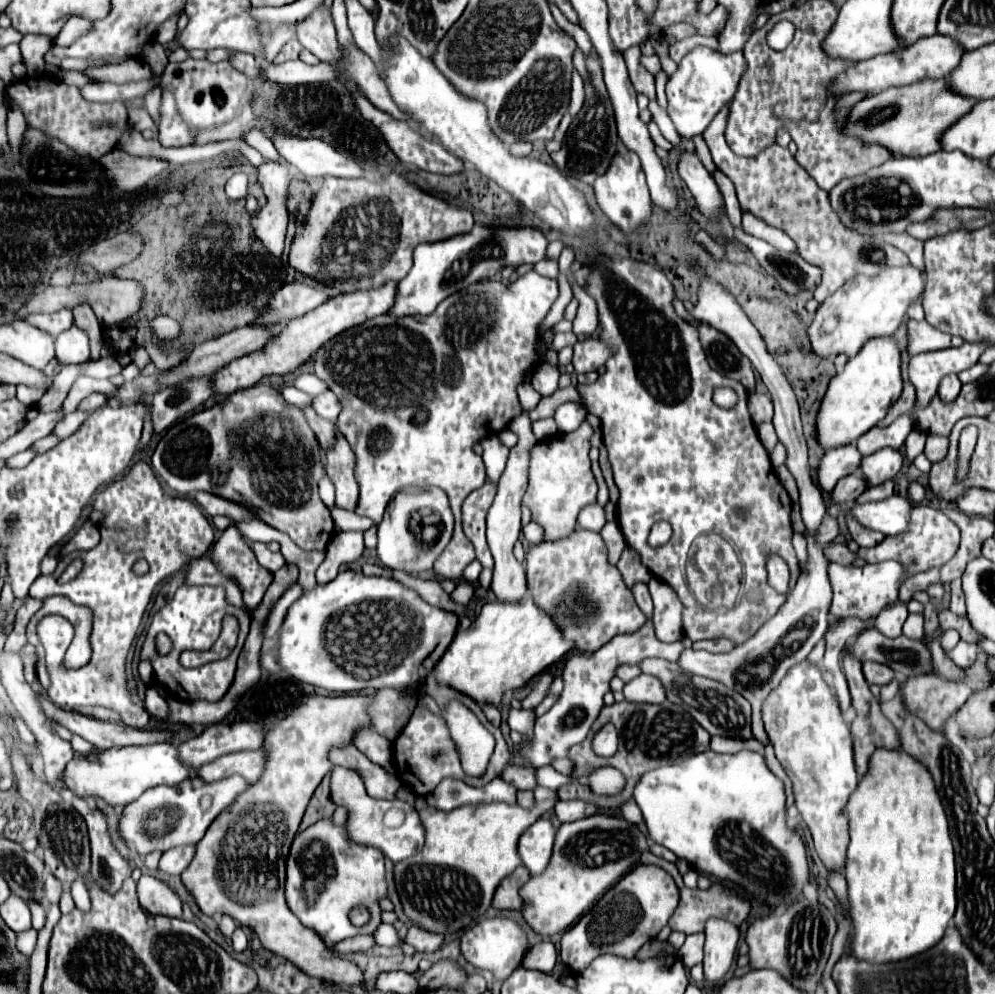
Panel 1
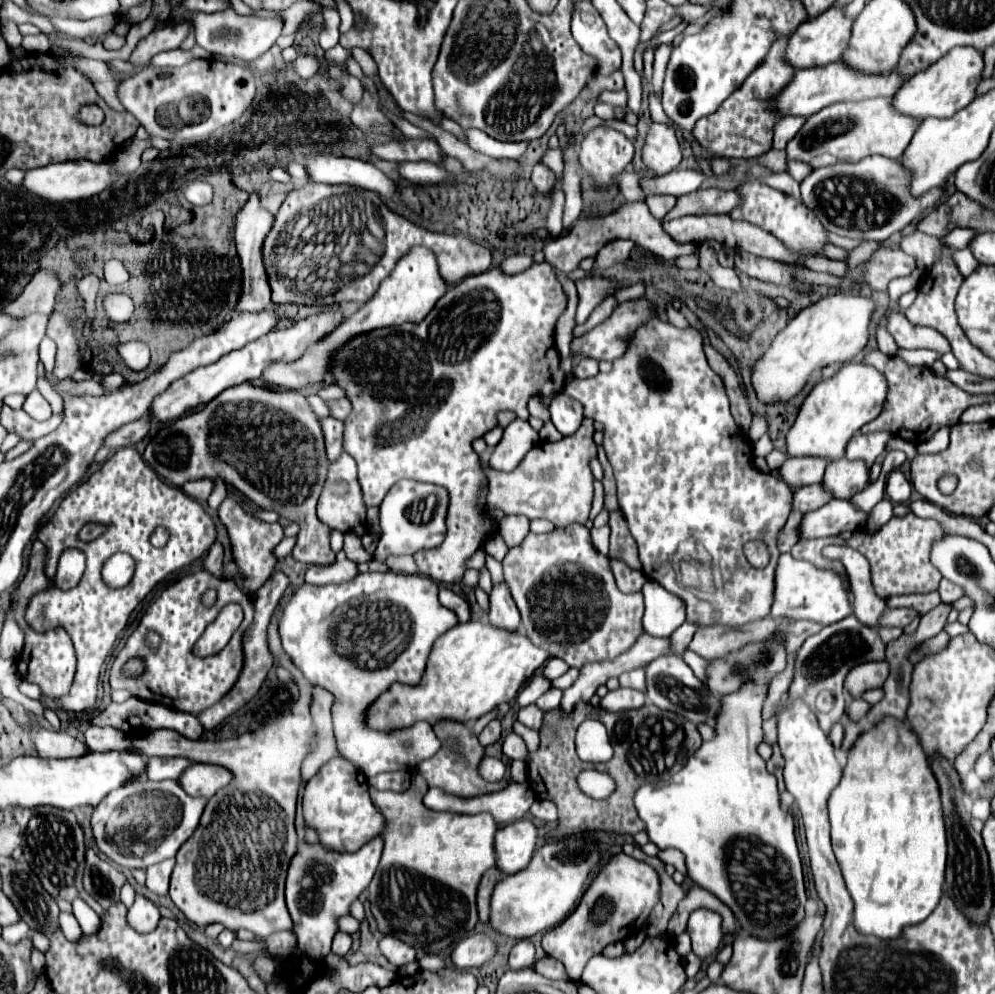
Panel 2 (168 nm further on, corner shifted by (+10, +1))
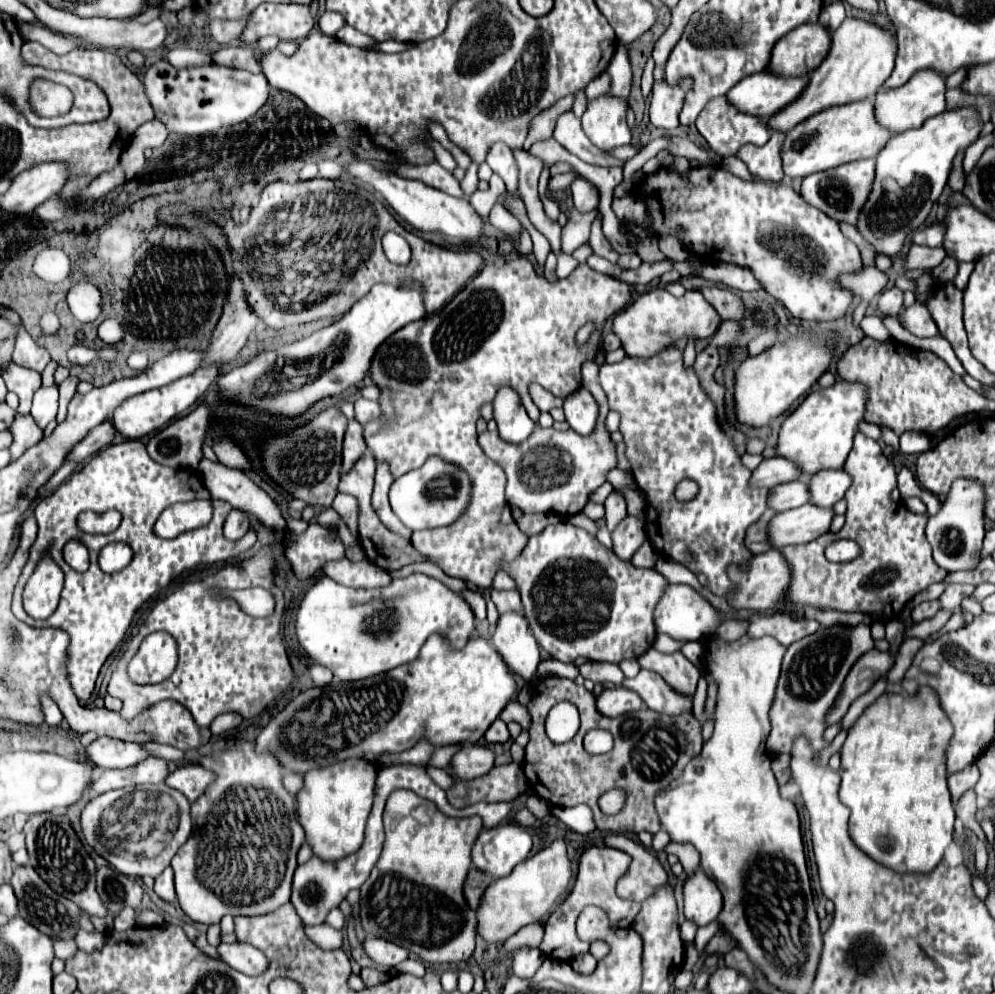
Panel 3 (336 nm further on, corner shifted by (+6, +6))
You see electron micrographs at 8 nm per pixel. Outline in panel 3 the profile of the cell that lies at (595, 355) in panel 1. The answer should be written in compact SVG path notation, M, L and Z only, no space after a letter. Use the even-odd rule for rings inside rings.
M653 288L613 316L611 332L621 340L621 348L627 356L653 356L661 352L665 344L679 344L689 336L709 338L719 322L721 316L699 290L687 290L683 298L675 298L665 288Z

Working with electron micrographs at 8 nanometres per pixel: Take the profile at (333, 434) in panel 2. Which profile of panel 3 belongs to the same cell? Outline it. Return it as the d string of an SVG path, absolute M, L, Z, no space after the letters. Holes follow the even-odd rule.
M349 420L343 440L343 472L347 472L365 452L367 448L363 440L363 426L357 420Z

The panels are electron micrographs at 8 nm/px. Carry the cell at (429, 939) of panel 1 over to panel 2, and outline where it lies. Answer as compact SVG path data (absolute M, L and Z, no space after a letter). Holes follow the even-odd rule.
M387 935L379 941L379 951L383 953L383 957L393 963L393 965L405 965L409 961L415 961L415 949L405 945L403 941L395 939L393 935Z

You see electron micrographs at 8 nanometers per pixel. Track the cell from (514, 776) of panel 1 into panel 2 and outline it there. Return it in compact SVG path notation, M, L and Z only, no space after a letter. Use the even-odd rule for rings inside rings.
M485 755L485 761L479 765L479 773L485 777L485 781L501 781L505 777L505 765L501 759Z

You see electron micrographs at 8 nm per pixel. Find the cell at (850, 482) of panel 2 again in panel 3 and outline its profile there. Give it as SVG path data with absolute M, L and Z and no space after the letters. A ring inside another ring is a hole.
M843 468L841 470L821 470L813 474L809 482L811 502L817 506L833 506L845 496L851 482L853 478Z

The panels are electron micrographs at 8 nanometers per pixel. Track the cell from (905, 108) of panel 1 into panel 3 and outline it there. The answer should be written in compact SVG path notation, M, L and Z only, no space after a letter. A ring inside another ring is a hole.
M857 100L843 106L831 106L827 110L821 110L807 120L799 122L785 138L783 144L783 170L789 178L805 178L813 172L823 172L829 168L837 168L841 164L863 160L863 158L875 158L893 132L885 126L881 126L875 118L875 108L871 100Z

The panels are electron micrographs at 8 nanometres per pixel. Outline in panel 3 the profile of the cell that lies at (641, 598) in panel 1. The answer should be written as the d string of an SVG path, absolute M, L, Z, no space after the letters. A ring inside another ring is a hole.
M627 516L613 532L613 554L623 560L623 562L631 562L635 550L647 540L645 536L645 522L633 516Z

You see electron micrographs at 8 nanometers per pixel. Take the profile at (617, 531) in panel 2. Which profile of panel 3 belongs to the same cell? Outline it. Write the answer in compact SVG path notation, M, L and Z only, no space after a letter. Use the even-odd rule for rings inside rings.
M645 540L643 544L641 544L641 548L635 552L635 556L633 556L633 566L637 566L637 568L655 568L655 562L657 562L657 552L655 552L655 548L649 544L649 540Z

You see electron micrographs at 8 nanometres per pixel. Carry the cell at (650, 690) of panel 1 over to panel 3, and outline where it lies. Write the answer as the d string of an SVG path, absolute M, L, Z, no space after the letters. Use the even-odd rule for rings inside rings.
M623 686L603 690L597 696L597 710L603 716L609 716L609 718L631 712L631 710L637 710L641 706L643 706L641 696L637 692L633 692L633 690L629 690L629 688L623 688Z

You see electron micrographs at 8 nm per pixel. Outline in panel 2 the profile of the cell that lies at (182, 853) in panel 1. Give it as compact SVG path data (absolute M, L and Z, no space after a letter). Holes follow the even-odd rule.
M167 859L167 861L151 865L147 869L147 889L151 893L167 895L167 891L169 891L169 877L171 877L173 865L175 865L175 859Z

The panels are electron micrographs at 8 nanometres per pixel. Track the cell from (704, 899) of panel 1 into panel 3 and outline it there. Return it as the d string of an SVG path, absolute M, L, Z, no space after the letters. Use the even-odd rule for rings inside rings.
M609 834L605 838L605 844L623 850L633 858L629 872L619 880L617 886L617 894L621 898L643 902L645 898L653 896L661 886L669 884L669 876L661 862L653 856L651 850L647 850L639 842L633 842L623 834Z

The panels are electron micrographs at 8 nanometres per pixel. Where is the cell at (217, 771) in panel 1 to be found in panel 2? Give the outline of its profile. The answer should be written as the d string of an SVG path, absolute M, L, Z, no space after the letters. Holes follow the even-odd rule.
M193 763L189 765L189 769L185 769L185 773L181 773L181 779L177 781L181 781L181 787L191 797L211 797L219 789L223 789L231 779L233 775L219 765Z

